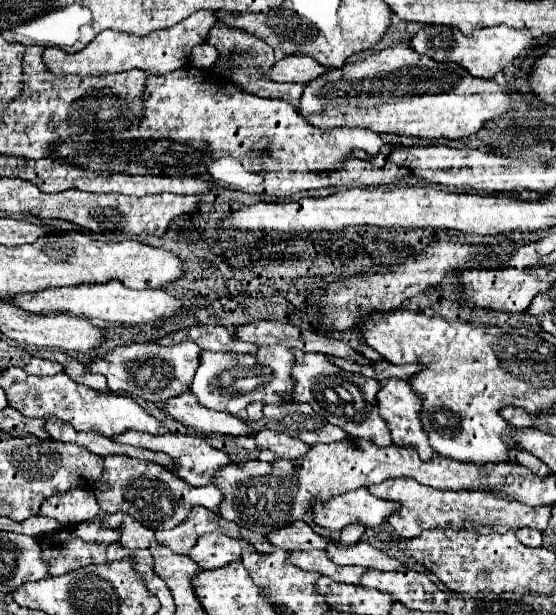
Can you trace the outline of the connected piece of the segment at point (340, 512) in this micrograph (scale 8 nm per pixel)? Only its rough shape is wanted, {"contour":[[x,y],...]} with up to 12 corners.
{"contour":[[367,488],[315,498],[313,522],[343,530],[363,522],[379,530],[395,502]]}

